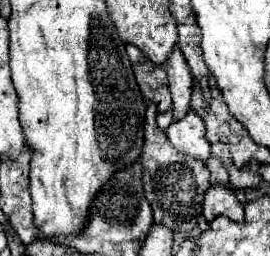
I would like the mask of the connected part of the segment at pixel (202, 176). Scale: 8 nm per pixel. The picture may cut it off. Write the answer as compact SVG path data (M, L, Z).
M153 103L147 105L145 111L145 143L141 153L143 165L143 189L145 197L153 209L155 223L161 223L173 231L193 231L199 223L199 215L203 211L203 195L209 189L209 169L201 159L189 159L189 155L181 155L167 139L165 131L157 127L157 107Z

